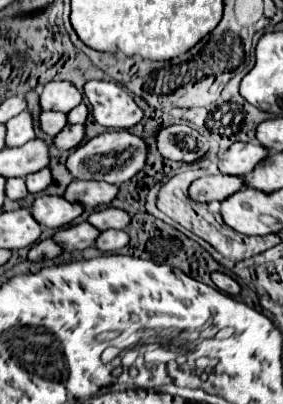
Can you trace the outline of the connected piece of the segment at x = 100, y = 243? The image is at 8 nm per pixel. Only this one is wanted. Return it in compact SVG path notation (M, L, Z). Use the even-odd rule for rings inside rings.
M105 230L105 232L101 232L95 238L95 244L93 246L99 252L115 252L115 250L123 248L127 242L129 242L127 232L123 232L123 230Z

